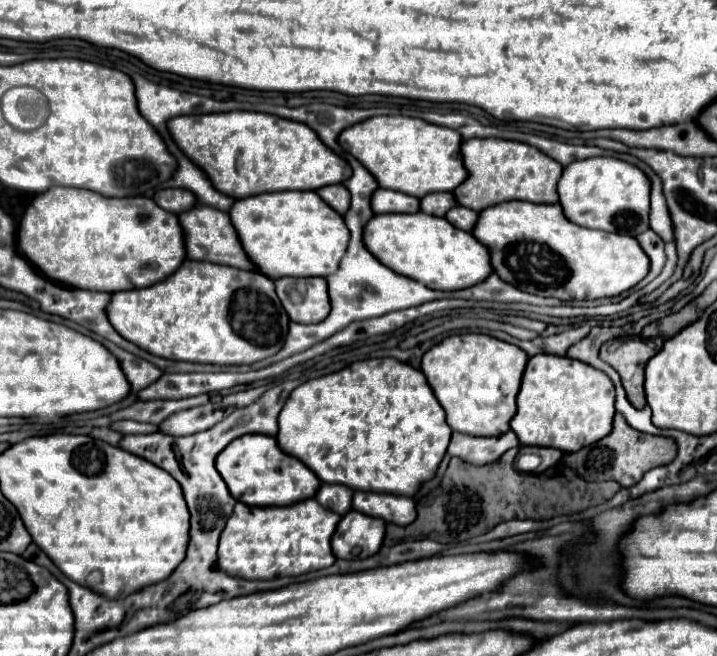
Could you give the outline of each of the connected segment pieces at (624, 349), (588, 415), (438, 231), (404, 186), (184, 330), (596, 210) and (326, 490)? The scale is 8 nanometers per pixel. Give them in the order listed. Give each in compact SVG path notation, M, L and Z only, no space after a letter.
M640 337L610 339L600 349L600 359L612 365L620 373L622 385L628 393L628 401L636 409L646 407L644 367L660 349L662 349L662 339L648 341Z
M536 355L528 359L518 391L518 413L510 421L520 445L554 447L564 453L596 443L612 431L614 385L598 369L568 357Z
M426 213L376 215L364 227L364 243L392 271L424 283L430 289L456 291L482 283L492 271L490 251L472 233Z
M402 115L370 117L342 131L338 141L348 153L360 159L360 163L366 165L372 175L376 175L380 187L402 191L418 199L436 191L454 191L466 181L468 175L460 153L460 133L424 119Z
M186 259L186 263L182 263L182 267L162 283L146 289L114 293L110 299L110 323L114 323L114 329L134 345L164 359L218 365L252 365L272 357L282 349L290 319L274 291L274 281L266 275L208 261Z
M590 157L564 167L558 183L564 215L576 225L620 235L640 235L650 227L650 179L636 165L616 157Z
M322 485L316 493L318 503L322 503L322 507L338 513L338 515L346 515L352 507L350 507L350 499L352 499L350 489L342 487L342 485Z

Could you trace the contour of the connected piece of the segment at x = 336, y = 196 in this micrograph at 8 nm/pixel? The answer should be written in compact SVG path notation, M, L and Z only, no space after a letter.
M330 185L318 189L318 195L340 215L344 215L350 209L350 191L344 185Z

